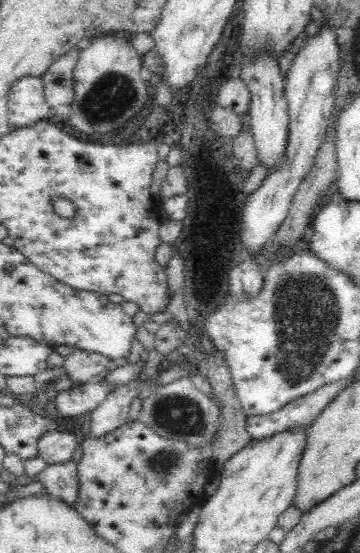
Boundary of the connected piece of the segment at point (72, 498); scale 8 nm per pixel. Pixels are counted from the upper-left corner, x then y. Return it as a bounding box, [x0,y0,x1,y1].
[34,459,78,506]

